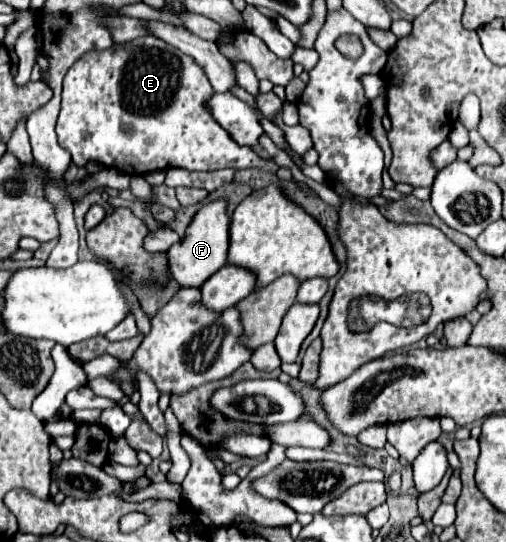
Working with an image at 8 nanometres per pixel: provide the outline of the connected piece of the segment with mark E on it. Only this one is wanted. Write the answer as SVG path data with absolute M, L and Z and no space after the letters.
M155 35L139 37L129 43L115 43L105 51L85 53L83 59L79 59L65 75L61 113L57 119L59 145L71 153L71 159L77 167L85 167L93 161L131 177L171 167L189 171L217 171L223 167L257 167L263 171L277 171L277 163L267 163L259 159L251 147L237 145L231 135L213 121L209 109L209 99L213 93L215 91L211 89L203 69L199 69L191 57L179 53L179 49L167 45Z

